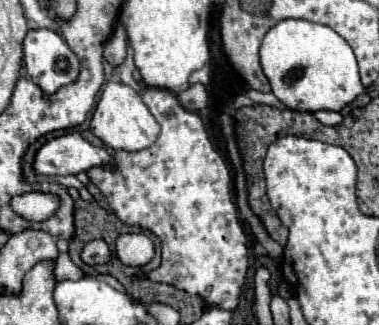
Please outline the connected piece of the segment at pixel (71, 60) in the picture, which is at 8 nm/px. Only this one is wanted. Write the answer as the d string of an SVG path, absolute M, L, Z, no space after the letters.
M29 29L23 39L23 61L27 65L27 75L43 89L45 95L55 93L59 87L73 83L79 75L79 59L69 49L65 39L51 29Z

